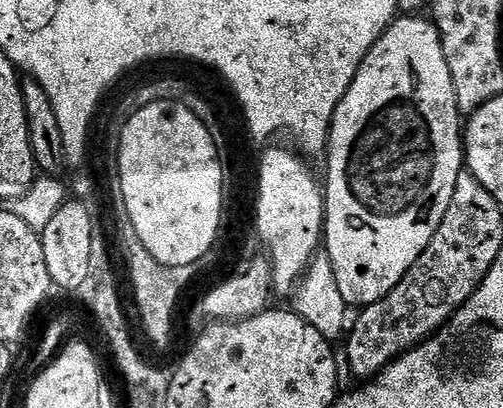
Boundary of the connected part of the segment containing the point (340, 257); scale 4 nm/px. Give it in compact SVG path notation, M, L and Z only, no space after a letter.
M401 16L381 33L379 40L367 52L351 88L343 96L339 108L333 117L333 126L329 129L329 175L323 178L325 196L325 229L323 231L323 250L328 254L329 262L335 272L335 284L339 284L339 292L343 292L346 307L364 308L375 304L383 296L387 296L403 280L403 276L419 260L419 256L431 244L447 208L451 204L451 196L455 196L455 180L463 173L465 166L465 147L463 145L463 114L457 104L455 84L451 80L451 68L447 68L447 60L443 56L441 37L437 27L428 17Z

